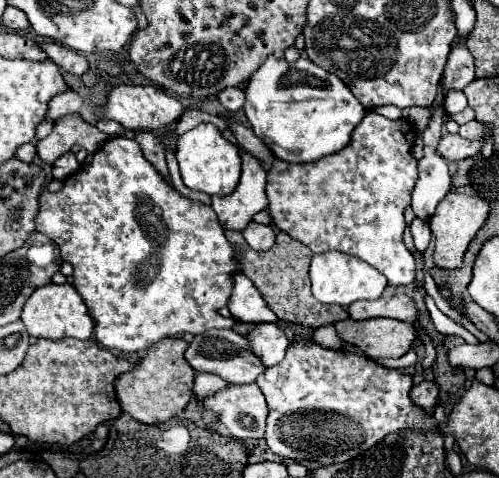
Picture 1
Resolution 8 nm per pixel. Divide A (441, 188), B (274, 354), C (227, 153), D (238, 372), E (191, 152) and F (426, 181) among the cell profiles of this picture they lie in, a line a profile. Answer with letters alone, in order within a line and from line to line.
A F
B
C E
D

